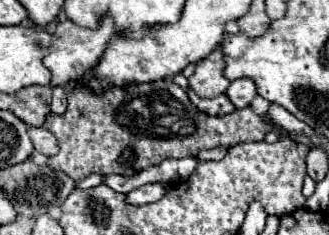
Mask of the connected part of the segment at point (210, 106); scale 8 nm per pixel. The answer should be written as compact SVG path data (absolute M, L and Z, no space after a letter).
M187 89L187 95L193 101L193 105L207 115L225 115L225 113L235 111L233 103L225 95L219 95L219 97L213 97L213 99L203 99L193 89Z

